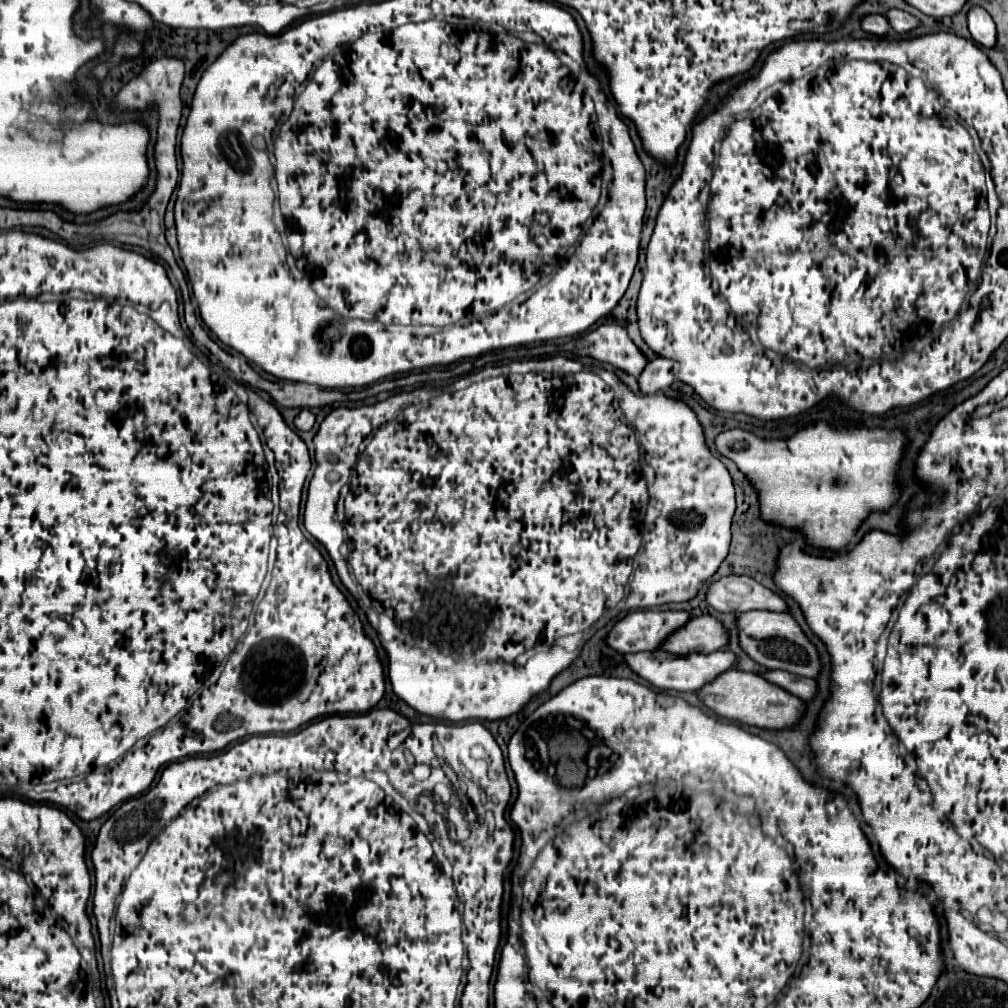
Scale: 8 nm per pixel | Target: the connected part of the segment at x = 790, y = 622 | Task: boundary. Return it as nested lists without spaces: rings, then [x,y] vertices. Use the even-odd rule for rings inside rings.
[[[748,611],[736,617],[740,627],[740,645],[754,661],[766,665],[768,669],[784,669],[802,677],[816,679],[820,675],[822,663],[818,657],[818,649],[804,635],[804,631],[800,629],[800,625],[792,615],[772,613],[772,611]]]

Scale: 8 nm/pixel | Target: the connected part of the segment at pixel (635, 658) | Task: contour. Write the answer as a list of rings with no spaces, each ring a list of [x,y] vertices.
[[[642,651],[626,655],[626,663],[644,677],[650,685],[658,689],[676,689],[676,691],[698,691],[704,685],[712,683],[718,675],[734,669],[738,665],[738,657],[732,651],[714,651],[714,653],[690,653],[690,655],[674,655],[668,651]]]

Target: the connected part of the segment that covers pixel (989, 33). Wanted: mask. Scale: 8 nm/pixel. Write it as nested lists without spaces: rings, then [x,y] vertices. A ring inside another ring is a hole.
[[[982,7],[970,9],[968,27],[970,27],[970,33],[976,43],[980,43],[984,47],[996,45],[996,25],[994,25],[992,17]]]

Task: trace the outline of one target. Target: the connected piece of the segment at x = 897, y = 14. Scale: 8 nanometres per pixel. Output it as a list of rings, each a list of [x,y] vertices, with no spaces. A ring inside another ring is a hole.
[[[900,9],[888,11],[888,13],[886,13],[886,19],[890,21],[890,25],[892,25],[892,29],[894,29],[896,33],[910,33],[910,31],[914,31],[914,29],[920,25],[920,21],[918,21],[916,17],[912,17],[910,13],[900,11]]]

